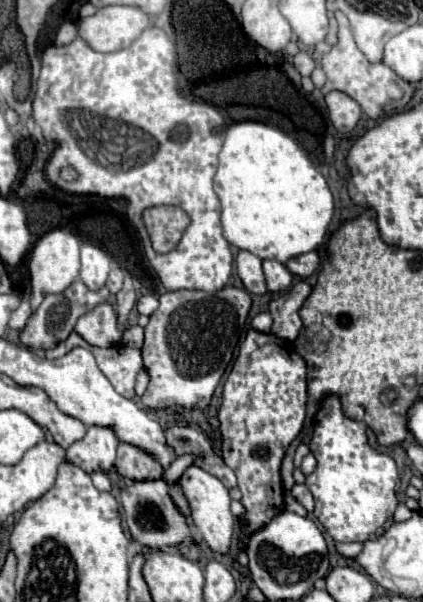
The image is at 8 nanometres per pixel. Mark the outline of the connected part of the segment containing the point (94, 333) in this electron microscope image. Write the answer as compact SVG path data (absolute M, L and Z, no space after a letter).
M109 302L97 304L93 310L77 320L75 332L83 336L91 346L109 348L123 342L123 330L119 328L117 310Z

